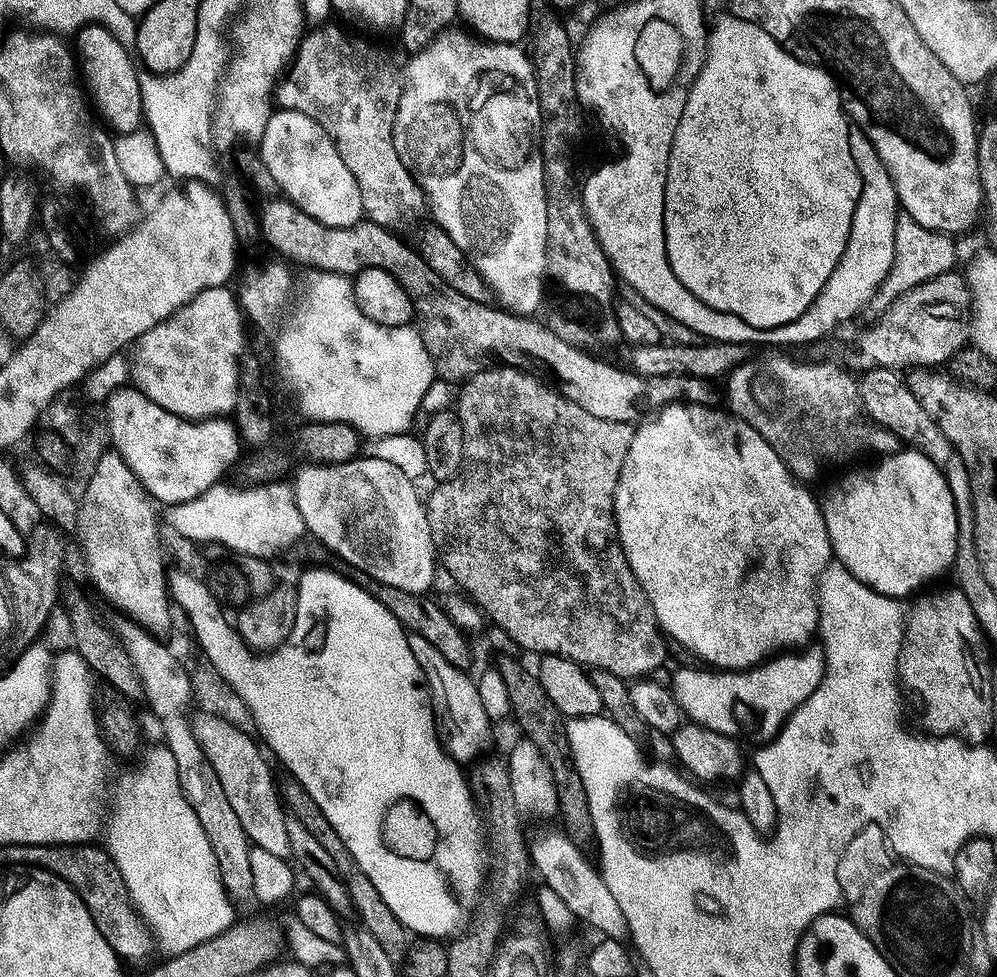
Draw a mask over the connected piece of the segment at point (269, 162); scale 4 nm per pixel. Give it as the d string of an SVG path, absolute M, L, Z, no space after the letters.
M280 108L273 111L272 116L266 122L264 136L258 142L258 153L264 160L270 172L274 174L274 179L278 182L281 193L292 203L297 204L310 218L322 222L326 226L354 226L364 216L364 207L362 206L362 194L358 190L358 182L354 182L354 174L346 170L346 162L342 162L342 154L334 146L334 142L314 122L314 118L306 118L298 110L289 108Z

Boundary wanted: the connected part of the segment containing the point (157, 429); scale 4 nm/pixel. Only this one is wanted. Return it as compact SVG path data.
M125 386L117 389L116 392L110 394L106 401L106 408L108 408L108 432L112 435L111 447L119 453L120 457L126 462L126 466L130 466L130 470L140 480L140 485L143 486L148 495L152 497L153 501L164 503L164 506L171 506L173 504L181 504L187 500L192 500L198 494L202 494L206 490L210 490L210 486L221 483L225 479L224 476L232 468L232 463L240 456L240 448L242 449L242 441L240 439L239 430L235 423L228 418L213 418L211 420L184 420L181 416L162 410L162 406L158 406L154 402L150 402L150 398L146 398L134 386Z

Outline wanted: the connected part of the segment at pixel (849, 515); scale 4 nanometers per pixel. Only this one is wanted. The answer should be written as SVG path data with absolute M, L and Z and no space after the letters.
M897 450L894 452L889 452L887 454L881 455L879 457L880 460L877 462L877 464L872 464L869 466L869 468L856 468L853 470L853 472L848 472L845 474L844 477L841 478L840 481L837 482L836 485L833 486L832 489L829 490L828 493L825 494L825 496L821 495L819 497L820 501L820 509L822 510L822 514L824 515L824 521L826 522L826 530L830 534L830 542L832 543L832 550L833 555L835 556L835 559L843 565L844 568L850 570L852 574L856 578L858 578L859 581L863 582L864 585L870 586L874 591L878 593L882 593L884 596L895 596L897 598L904 598L904 595L912 592L915 593L924 582L928 581L929 578L932 578L940 573L942 573L944 570L948 569L948 571L953 567L953 564L955 563L956 554L957 554L957 542L958 542L958 514L954 510L954 494L950 494L950 486L946 486L946 478L944 477L944 469L941 467L939 463L935 464L934 461L931 460L930 457L927 456L927 451L924 450L916 450L920 452L903 452L903 450Z

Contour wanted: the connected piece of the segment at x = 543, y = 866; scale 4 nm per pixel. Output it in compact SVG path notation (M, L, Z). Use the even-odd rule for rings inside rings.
M556 830L529 843L529 859L533 869L540 874L545 887L554 890L554 894L562 899L569 907L570 912L576 916L581 923L588 923L604 938L625 941L628 935L628 923L622 908L610 893L599 869L584 856L583 849L575 843L563 831Z

